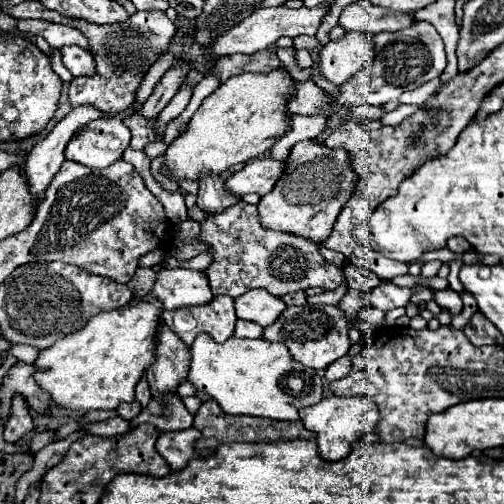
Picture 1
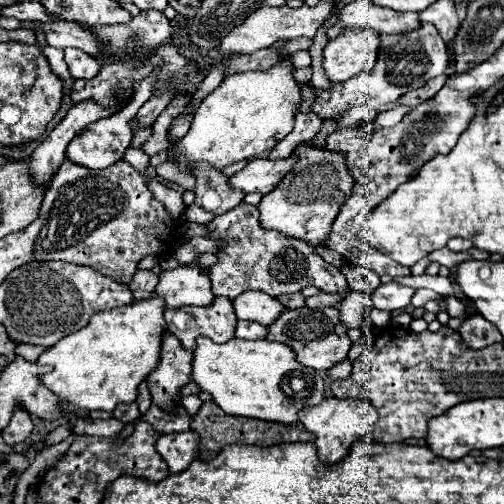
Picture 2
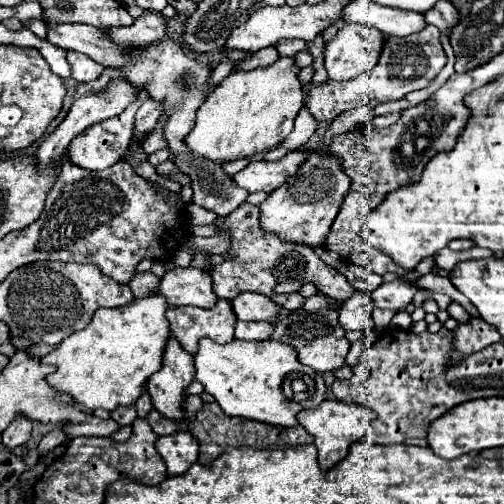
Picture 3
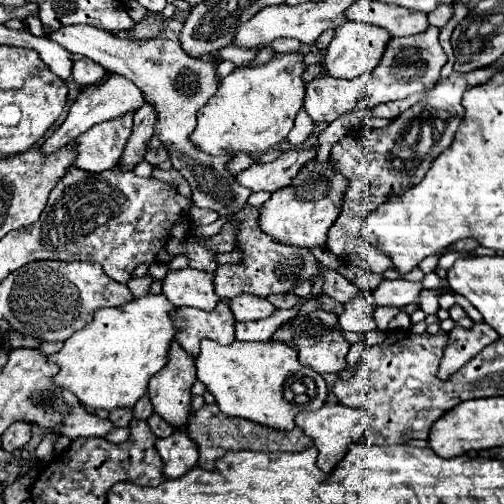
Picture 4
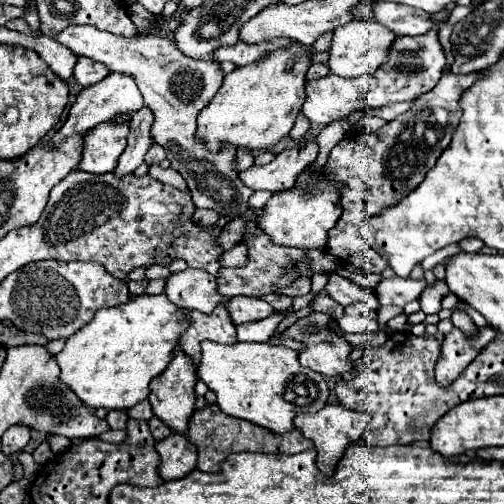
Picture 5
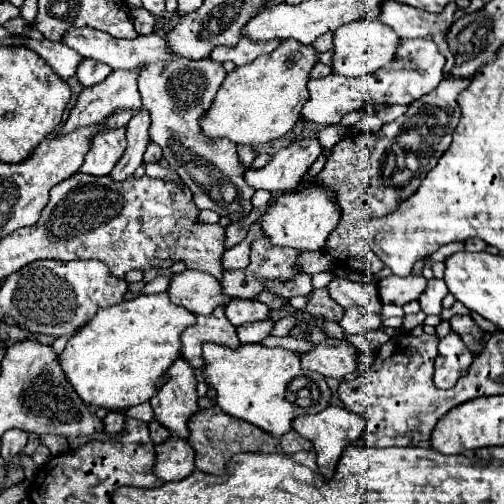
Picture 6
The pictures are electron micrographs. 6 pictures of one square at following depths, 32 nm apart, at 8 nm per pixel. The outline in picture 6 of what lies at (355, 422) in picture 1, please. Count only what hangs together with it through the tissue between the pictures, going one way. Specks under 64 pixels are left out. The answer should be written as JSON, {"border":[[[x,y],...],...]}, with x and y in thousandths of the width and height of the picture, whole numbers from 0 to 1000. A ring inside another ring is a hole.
{"border":[[[655,806],[651,813],[639,813],[635,821],[623,825],[591,825],[579,841],[579,849],[603,865],[607,873],[615,873],[623,881],[623,897],[627,897],[627,917],[631,917],[631,937],[655,952],[663,944],[667,933],[667,917],[679,901],[679,893],[687,885],[694,885],[698,877],[706,877],[718,857],[722,857],[722,829],[706,825],[702,817],[690,817],[687,810],[671,810],[671,806]]]}

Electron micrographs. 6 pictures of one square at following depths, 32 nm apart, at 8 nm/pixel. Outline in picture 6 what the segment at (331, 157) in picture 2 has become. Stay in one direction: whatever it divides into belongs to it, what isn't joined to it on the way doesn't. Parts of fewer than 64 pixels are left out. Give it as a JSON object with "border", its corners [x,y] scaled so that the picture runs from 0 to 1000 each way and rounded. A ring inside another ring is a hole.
{"border":[[[619,361],[599,381],[556,389],[520,429],[520,456],[548,488],[571,488],[583,496],[639,496],[655,460],[671,448],[671,433],[675,413],[659,381],[631,373]]]}

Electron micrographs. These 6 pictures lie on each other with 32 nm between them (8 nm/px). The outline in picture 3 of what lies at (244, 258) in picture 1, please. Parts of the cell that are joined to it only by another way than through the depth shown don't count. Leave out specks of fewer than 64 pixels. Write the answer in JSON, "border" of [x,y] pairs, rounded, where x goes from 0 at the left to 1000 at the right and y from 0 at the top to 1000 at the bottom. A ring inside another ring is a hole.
{"border":[[[484,405],[472,413],[472,421],[460,421],[448,433],[429,437],[437,444],[437,456],[456,456],[460,464],[460,492],[456,512],[448,520],[421,532],[421,556],[425,556],[425,579],[433,591],[460,595],[464,587],[480,579],[512,579],[524,587],[560,583],[560,579],[587,579],[595,563],[619,560],[631,563],[631,575],[671,599],[690,595],[702,583],[702,571],[679,548],[671,536],[647,528],[619,492],[595,488],[595,484],[563,484],[560,476],[548,476],[536,460],[524,460],[512,444],[512,409]]]}

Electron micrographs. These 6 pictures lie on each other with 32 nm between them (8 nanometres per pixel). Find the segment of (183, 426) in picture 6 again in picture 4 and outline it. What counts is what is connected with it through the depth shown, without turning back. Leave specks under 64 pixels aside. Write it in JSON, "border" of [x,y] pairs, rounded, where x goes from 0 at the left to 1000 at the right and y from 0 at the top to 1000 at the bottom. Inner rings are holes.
{"border":[[[353,679],[341,683],[333,722],[298,754],[298,798],[306,817],[353,853],[365,853],[377,798],[381,762],[389,758],[385,714],[369,706]]]}

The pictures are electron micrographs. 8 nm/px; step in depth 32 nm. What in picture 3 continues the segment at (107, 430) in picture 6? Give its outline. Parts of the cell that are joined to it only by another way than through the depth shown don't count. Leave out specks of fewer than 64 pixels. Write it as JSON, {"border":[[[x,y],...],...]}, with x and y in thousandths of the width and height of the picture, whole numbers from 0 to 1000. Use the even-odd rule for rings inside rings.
{"border":[[[238,806],[238,810],[230,810],[230,813],[218,821],[218,829],[222,829],[226,837],[234,837],[238,845],[254,845],[254,841],[262,841],[262,833],[270,829],[270,810],[266,810],[266,806]]]}

